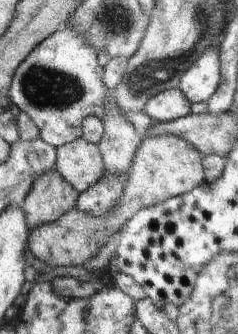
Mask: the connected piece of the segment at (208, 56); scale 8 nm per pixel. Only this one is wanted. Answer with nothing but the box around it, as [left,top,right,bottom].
[178,44,221,103]

